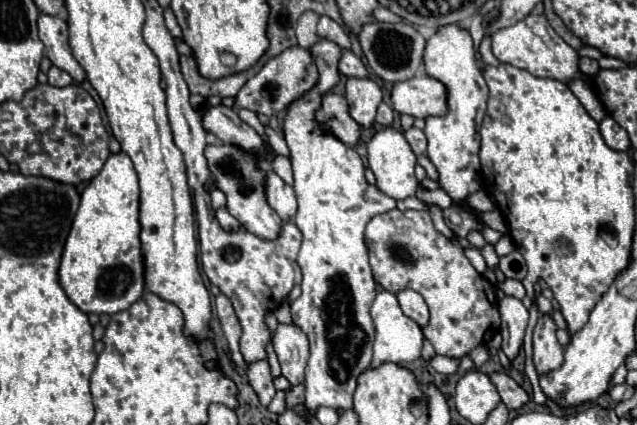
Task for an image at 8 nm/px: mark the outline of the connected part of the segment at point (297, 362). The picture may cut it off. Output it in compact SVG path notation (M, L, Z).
M278 323L272 337L272 345L278 355L282 375L292 385L300 385L304 381L304 369L310 355L310 345L304 331L296 325Z

